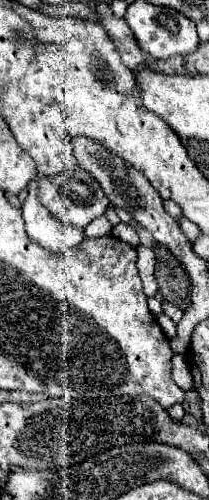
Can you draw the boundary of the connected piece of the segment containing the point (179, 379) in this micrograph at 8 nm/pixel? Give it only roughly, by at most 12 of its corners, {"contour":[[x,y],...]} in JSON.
{"contour":[[183,355],[173,357],[175,383],[183,391],[193,387],[191,367]]}

